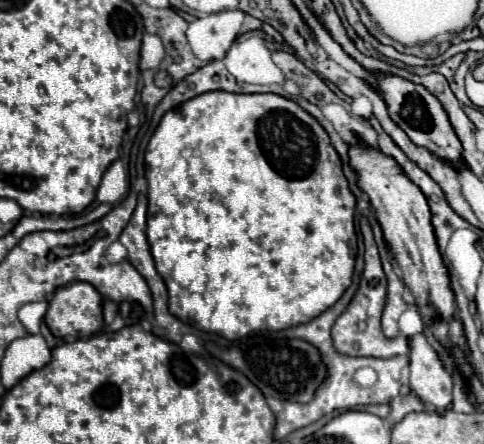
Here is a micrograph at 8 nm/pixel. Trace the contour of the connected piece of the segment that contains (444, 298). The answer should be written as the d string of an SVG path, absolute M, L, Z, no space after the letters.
M358 140L356 144L350 144L348 156L350 156L352 170L358 174L358 186L370 196L370 202L376 210L376 218L382 226L384 238L390 244L390 248L396 252L398 266L402 270L402 280L416 296L416 302L426 326L446 350L452 352L454 344L458 344L468 354L462 324L454 314L454 292L450 288L448 270L438 252L434 228L430 224L432 214L430 214L426 196L404 174L404 170L396 164L392 156L382 154L380 150L368 146L366 142Z

